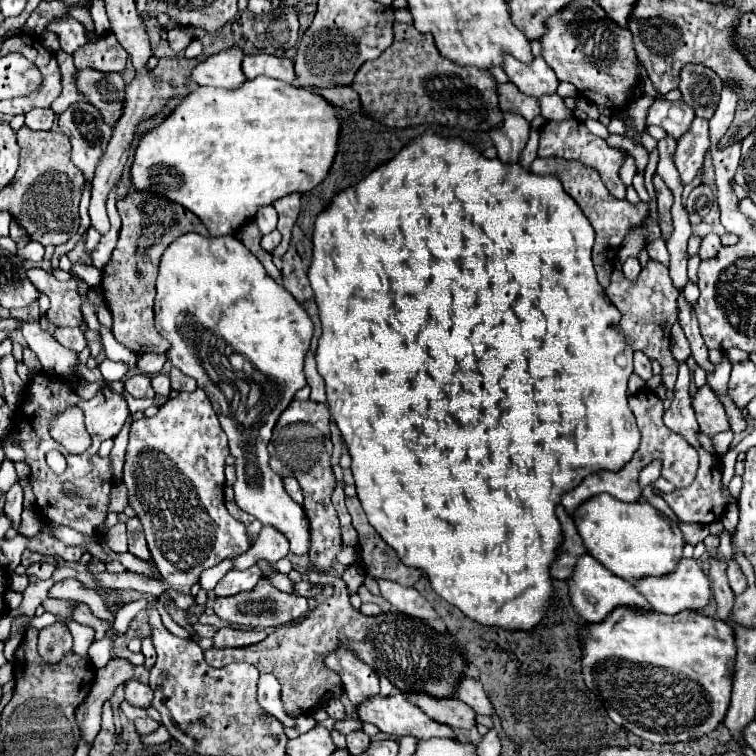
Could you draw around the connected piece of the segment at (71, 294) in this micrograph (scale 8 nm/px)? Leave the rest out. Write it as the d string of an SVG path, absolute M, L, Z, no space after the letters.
M32 268L28 270L30 282L50 298L50 308L48 308L48 320L58 326L80 326L82 322L82 312L80 312L80 294L76 288L76 280L70 278L68 282L56 280L50 272L42 268Z

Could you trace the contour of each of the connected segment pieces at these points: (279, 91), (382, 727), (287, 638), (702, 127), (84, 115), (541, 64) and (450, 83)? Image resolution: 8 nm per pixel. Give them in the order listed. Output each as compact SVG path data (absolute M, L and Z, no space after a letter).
M258 76L256 80L248 80L236 90L200 86L190 96L186 96L182 100L182 104L158 128L154 128L146 136L142 136L142 140L138 144L138 150L136 150L136 160L134 160L134 166L132 166L132 182L134 182L136 190L158 192L158 194L162 194L162 196L166 196L174 202L180 202L188 210L192 210L204 222L210 236L228 236L228 234L236 234L242 226L250 224L254 220L258 208L270 206L278 198L284 198L286 194L292 194L292 192L306 194L306 192L314 190L318 184L322 184L326 180L326 176L330 172L330 166L334 162L334 156L338 152L338 134L340 134L338 112L332 108L332 104L326 98L322 98L320 94L316 94L312 90L296 88L296 86L290 86L286 82L280 82L280 80L274 80L274 78L268 78L268 76Z
M380 694L370 698L358 708L358 718L378 726L380 732L402 738L414 736L416 740L426 740L432 736L438 738L458 738L458 734L436 720L428 718L418 706L408 702L402 694L382 698Z
M310 567L308 569L309 581L313 584L319 584L319 581L322 581L323 585L332 585L334 586L334 594L332 594L332 598L328 598L328 600L324 600L320 606L316 606L302 622L298 622L298 624L294 624L294 626L286 626L286 628L276 628L272 634L268 634L262 642L258 642L258 644L252 644L252 646L246 646L246 648L238 648L238 650L232 650L232 648L224 648L224 650L220 650L220 648L210 648L210 650L206 650L204 652L204 658L206 658L206 662L210 664L210 666L214 666L214 668L222 668L222 666L226 666L226 664L230 664L230 662L248 662L248 664L252 664L252 666L256 666L258 670L260 670L260 674L274 674L276 678L278 678L278 682L280 682L280 686L282 686L282 706L284 706L284 712L288 714L288 716L302 716L302 714L310 714L312 710L316 710L318 706L322 708L322 704L324 702L328 702L328 700L332 700L332 698L340 698L340 694L342 694L342 680L338 678L338 674L336 672L332 672L330 668L326 668L326 664L324 664L324 658L326 658L326 654L330 654L330 652L334 652L338 646L342 646L344 644L344 640L346 640L346 646L348 648L352 648L354 652L356 652L356 656L362 660L362 662L366 662L370 668L374 668L374 670L378 670L380 666L384 666L384 676L400 690L400 692L424 692L424 694L430 694L430 696L434 696L434 698L454 698L454 690L456 690L456 686L458 686L458 678L462 678L464 676L464 668L462 668L462 664L466 666L466 654L464 654L464 646L462 646L462 642L456 642L456 638L452 636L452 634L444 634L444 630L438 630L438 628L434 628L434 626L430 626L428 622L418 622L418 620L414 620L414 618L410 618L410 616L406 616L406 614L396 614L396 612L388 612L388 614L380 614L380 616L364 616L360 610L354 610L352 608L352 604L350 604L350 600L348 600L348 592L346 592L346 584L342 582L342 578L335 577L329 573L324 573L318 571L314 567Z
M694 120L690 124L690 130L680 138L676 138L673 160L684 186L694 180L696 172L702 168L708 150L710 150L710 140L708 140L706 120Z
M76 102L58 116L60 130L72 142L72 162L80 168L86 182L92 184L94 170L106 152L106 142L112 138L112 128L106 126L98 108L88 102Z
M516 58L504 60L504 72L508 74L510 82L518 86L520 92L532 98L542 98L546 94L554 94L558 88L556 74L546 66L544 58L534 58L530 66L518 62Z
M408 8L394 10L392 46L358 70L352 88L360 94L362 108L370 112L370 118L390 128L458 124L462 130L490 132L504 122L494 76L488 70L458 66L442 58L432 34L422 34L414 28Z

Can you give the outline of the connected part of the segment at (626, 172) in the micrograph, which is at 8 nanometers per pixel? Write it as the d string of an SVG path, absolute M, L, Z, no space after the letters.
M626 154L626 156L624 156L624 160L622 160L622 166L620 166L620 180L622 180L626 186L630 186L630 184L632 184L632 178L634 178L634 174L636 174L634 158Z

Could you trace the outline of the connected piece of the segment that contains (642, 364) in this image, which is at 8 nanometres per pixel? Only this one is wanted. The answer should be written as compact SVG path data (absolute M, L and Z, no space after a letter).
M634 352L634 372L642 380L650 380L652 378L652 366L650 366L650 358L646 354Z

